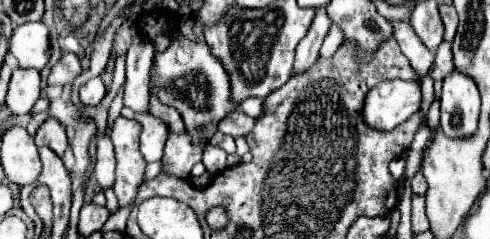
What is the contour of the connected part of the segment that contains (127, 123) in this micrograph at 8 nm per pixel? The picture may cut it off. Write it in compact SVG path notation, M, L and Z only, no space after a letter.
M117 117L111 127L111 139L117 155L117 181L113 191L119 208L126 207L135 200L137 187L143 183L143 171L147 163L139 153L139 133L141 125L125 117Z

